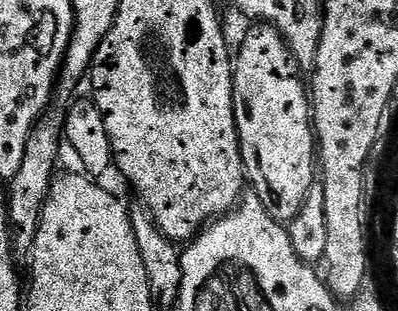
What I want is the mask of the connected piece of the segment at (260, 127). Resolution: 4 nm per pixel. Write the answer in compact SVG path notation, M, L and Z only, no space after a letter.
M254 25L242 39L232 59L234 72L234 120L238 126L238 144L242 150L242 170L252 186L252 194L260 197L264 209L283 225L300 213L308 193L316 181L316 140L307 84L298 76L300 70L290 47L282 35L269 25Z

